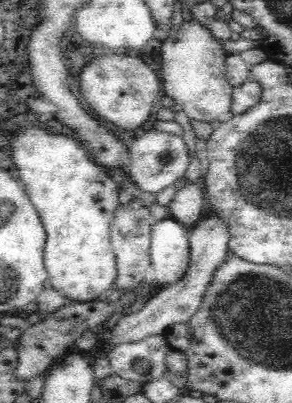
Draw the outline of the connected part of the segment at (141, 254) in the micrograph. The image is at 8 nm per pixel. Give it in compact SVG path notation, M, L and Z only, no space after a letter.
M132 198L128 203L117 205L117 209L114 213L115 217L111 219L111 231L110 231L110 244L114 249L118 276L114 288L125 289L126 291L137 286L142 279L144 279L145 271L150 267L150 245L152 240L152 231L154 228L155 219L151 215L151 211L143 203L143 199Z

